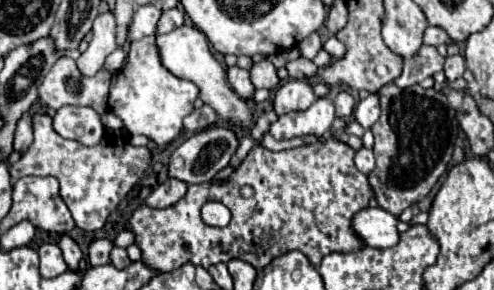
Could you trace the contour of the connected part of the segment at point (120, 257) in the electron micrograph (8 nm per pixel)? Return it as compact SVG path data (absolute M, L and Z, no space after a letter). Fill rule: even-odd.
M114 247L112 253L110 253L110 263L112 263L116 269L126 269L126 265L130 265L130 259L128 259L128 255L126 255L126 249Z

